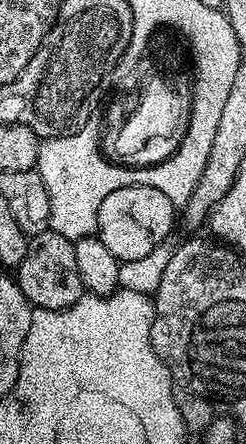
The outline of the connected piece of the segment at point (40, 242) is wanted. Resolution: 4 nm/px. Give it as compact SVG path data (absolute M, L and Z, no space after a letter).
M51 227L42 233L37 233L35 237L29 238L28 255L24 255L24 259L16 267L16 280L20 291L24 291L24 295L30 300L34 309L67 309L84 295L80 270L76 268L74 241L71 238L66 238L62 233L65 232Z

